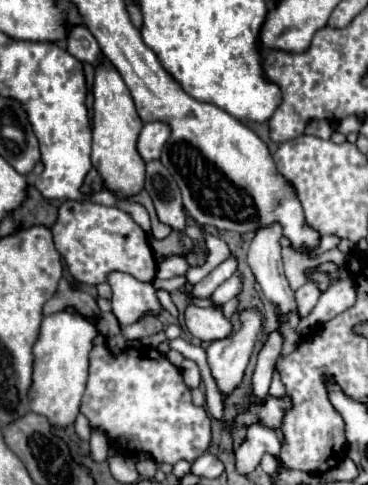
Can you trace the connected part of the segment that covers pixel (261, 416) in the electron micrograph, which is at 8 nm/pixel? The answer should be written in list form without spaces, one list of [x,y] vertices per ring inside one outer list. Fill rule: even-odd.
[[[268,395],[266,399],[258,401],[254,397],[250,397],[250,405],[244,413],[238,413],[234,423],[240,425],[240,427],[248,427],[248,425],[264,425],[264,427],[270,427],[278,433],[280,441],[284,441],[284,435],[282,435],[282,419],[284,415],[292,409],[292,399],[288,395],[284,397],[272,397]]]

